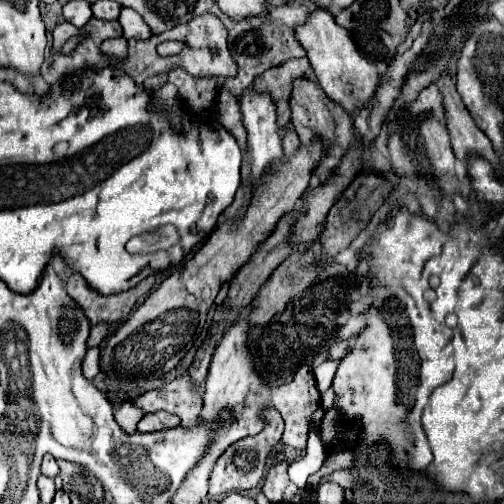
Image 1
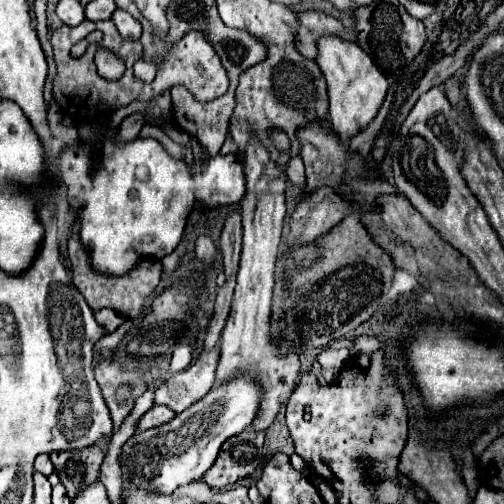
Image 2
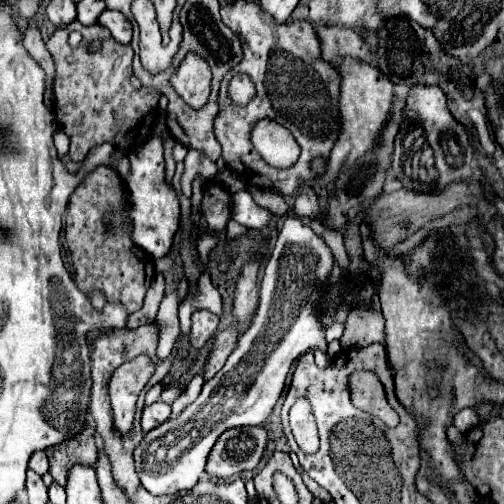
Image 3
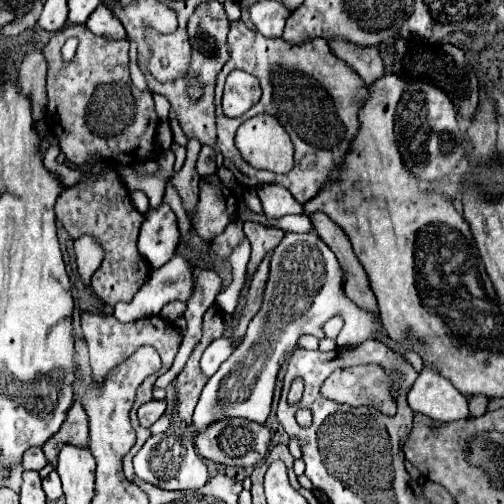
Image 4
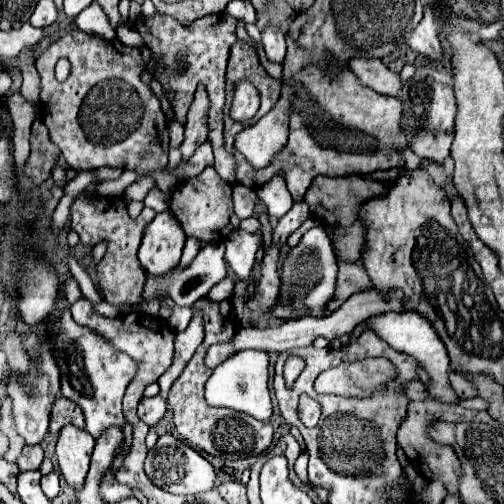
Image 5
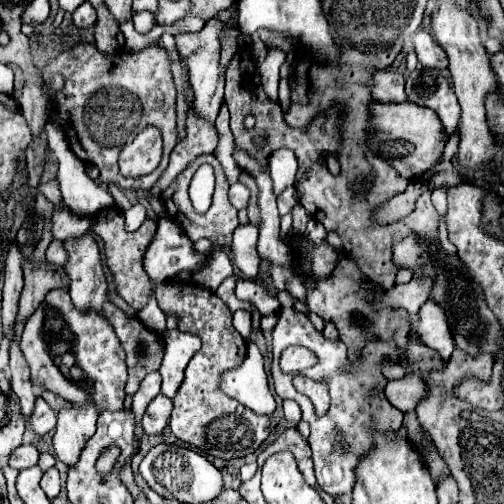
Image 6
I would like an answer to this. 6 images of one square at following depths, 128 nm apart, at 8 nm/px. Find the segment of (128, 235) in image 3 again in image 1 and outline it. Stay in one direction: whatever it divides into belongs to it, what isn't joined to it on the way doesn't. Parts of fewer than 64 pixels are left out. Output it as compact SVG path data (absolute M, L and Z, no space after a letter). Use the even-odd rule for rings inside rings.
M74 272L68 278L66 288L68 288L68 294L82 306L84 314L88 316L88 320L92 324L98 324L98 322L116 324L116 322L124 322L130 316L136 302L156 286L160 274L162 272L152 272L146 280L142 280L138 286L134 286L130 290L104 296L104 294L92 290L92 286L84 280L84 276L80 272Z

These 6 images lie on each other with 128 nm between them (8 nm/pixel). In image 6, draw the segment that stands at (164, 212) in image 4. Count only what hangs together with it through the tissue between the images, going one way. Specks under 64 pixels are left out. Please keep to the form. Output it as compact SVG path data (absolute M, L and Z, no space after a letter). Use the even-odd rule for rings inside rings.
M168 216L158 220L156 236L146 250L144 268L156 280L168 280L188 270L190 274L198 272L208 262L208 254L194 250L192 242ZM150 300L148 306L138 312L138 318L140 318L140 322L142 322L146 328L150 328L150 330L156 332L156 334L162 334L162 332L166 330L166 326L164 326L164 324L166 324L166 316L164 316L164 312L158 308L156 300Z

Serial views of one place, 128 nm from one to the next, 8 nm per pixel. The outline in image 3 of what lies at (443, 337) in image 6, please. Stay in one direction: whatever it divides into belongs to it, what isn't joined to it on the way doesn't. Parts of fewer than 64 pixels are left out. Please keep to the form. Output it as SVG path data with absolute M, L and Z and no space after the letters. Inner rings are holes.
M286 216L264 268L256 314L248 330L240 336L236 350L176 420L160 424L138 444L134 452L136 472L148 492L172 494L194 488L204 472L212 444L224 430L264 424L280 398L292 362L316 346L326 346L318 302L332 266L334 258L330 248L300 218ZM462 408L458 414L452 416L452 424L460 430L460 432L468 432L470 428L474 428L478 424L478 414L474 412L474 408Z

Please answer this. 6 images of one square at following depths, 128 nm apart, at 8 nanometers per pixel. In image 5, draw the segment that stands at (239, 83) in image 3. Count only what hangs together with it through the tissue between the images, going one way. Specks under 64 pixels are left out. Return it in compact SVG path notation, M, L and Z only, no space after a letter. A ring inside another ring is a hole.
M240 82L234 92L230 116L238 122L246 122L258 112L258 106L260 106L260 96L256 88L250 82Z

